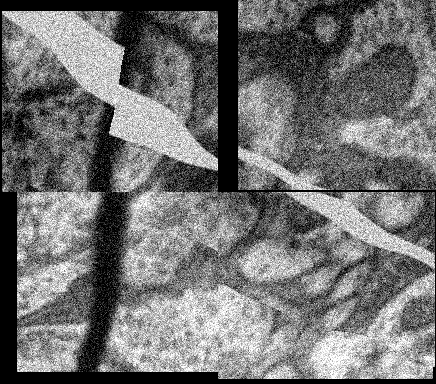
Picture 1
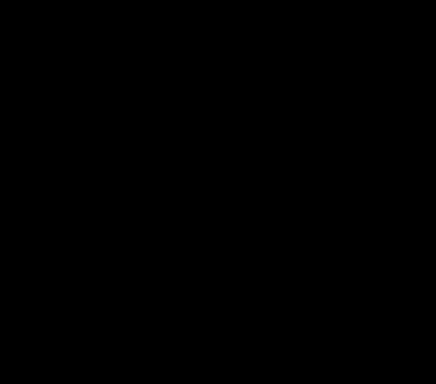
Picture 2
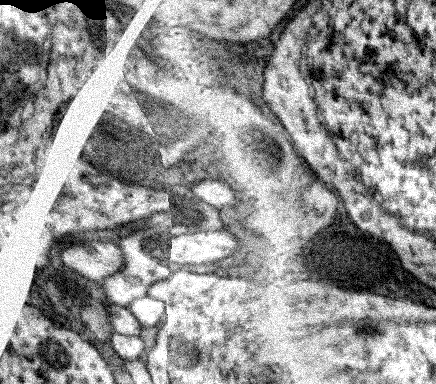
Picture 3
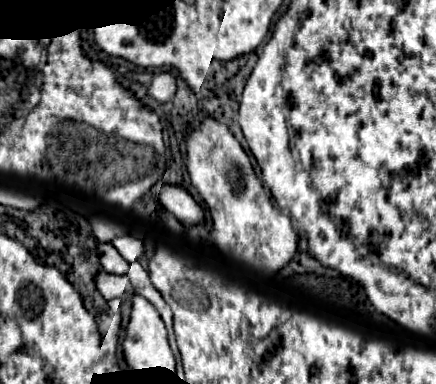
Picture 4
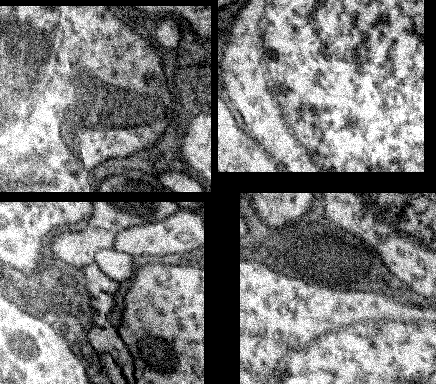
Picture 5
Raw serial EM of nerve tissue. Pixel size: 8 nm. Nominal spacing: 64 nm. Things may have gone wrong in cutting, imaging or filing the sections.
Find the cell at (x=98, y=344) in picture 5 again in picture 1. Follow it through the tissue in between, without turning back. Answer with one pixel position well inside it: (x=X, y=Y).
(x=336, y=316)

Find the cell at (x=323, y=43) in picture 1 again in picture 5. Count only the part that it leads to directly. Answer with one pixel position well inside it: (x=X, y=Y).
(x=167, y=36)

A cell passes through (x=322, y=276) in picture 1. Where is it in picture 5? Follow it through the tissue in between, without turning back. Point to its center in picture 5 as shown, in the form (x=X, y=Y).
(x=119, y=266)

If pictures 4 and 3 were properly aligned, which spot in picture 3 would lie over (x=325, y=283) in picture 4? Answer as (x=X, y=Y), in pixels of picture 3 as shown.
(x=354, y=243)

